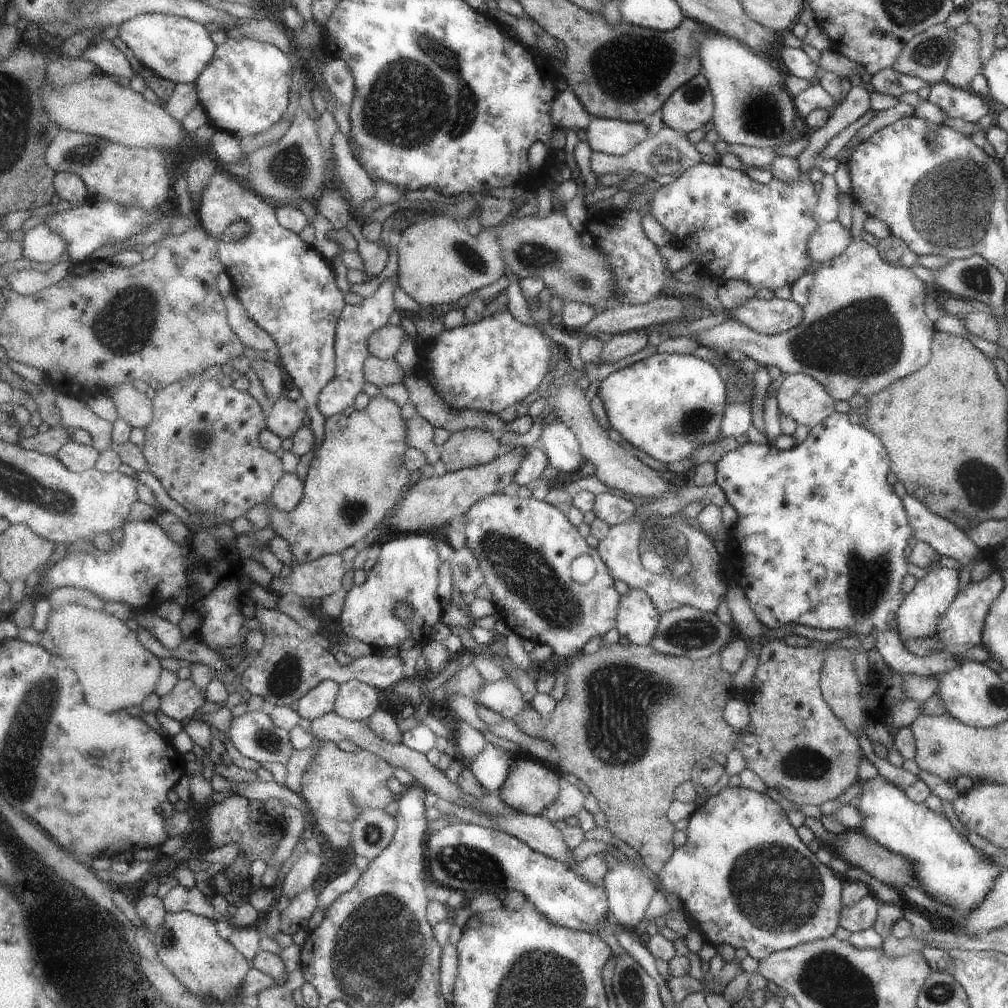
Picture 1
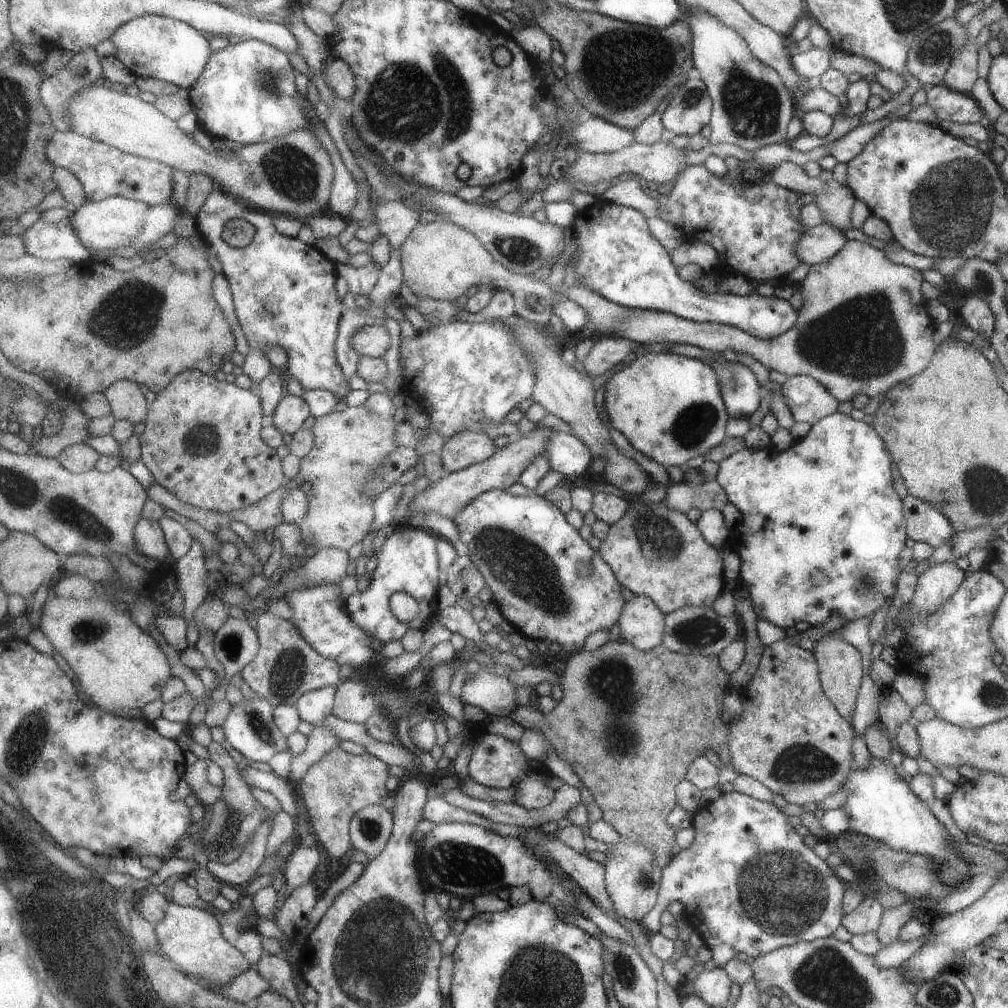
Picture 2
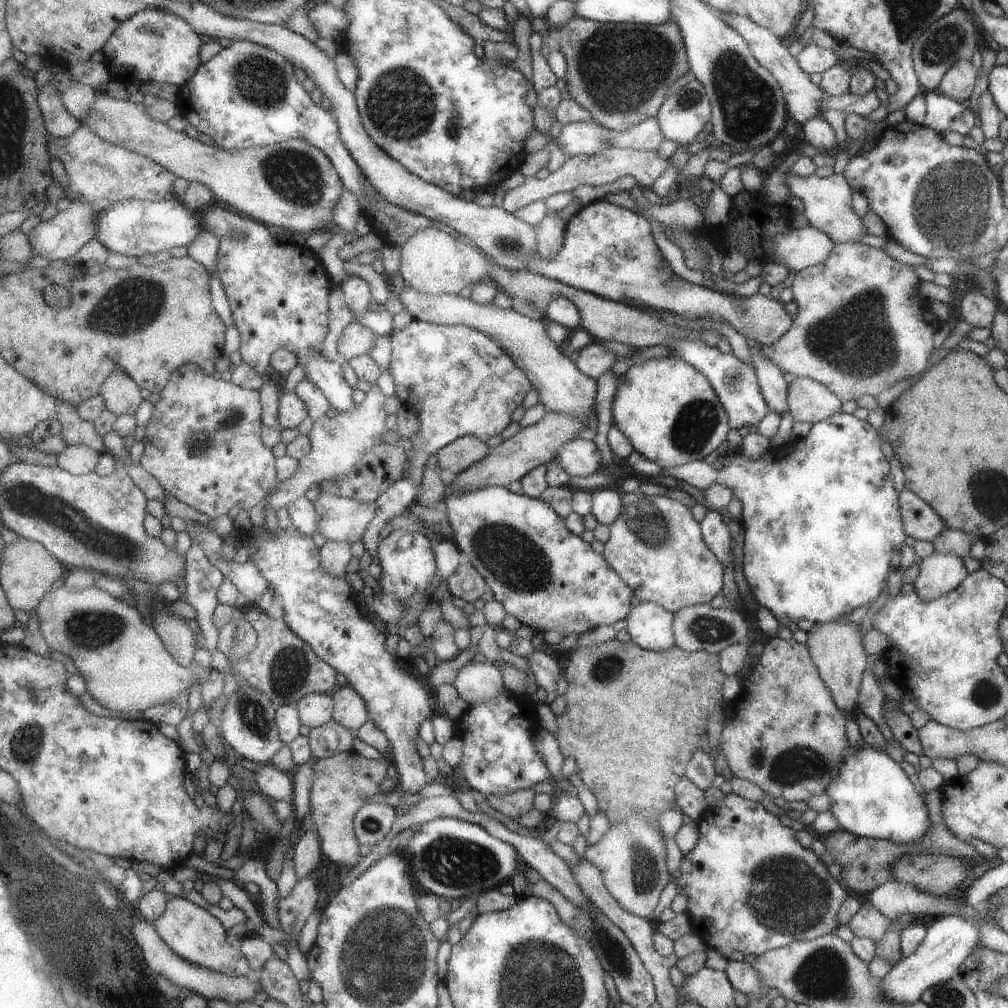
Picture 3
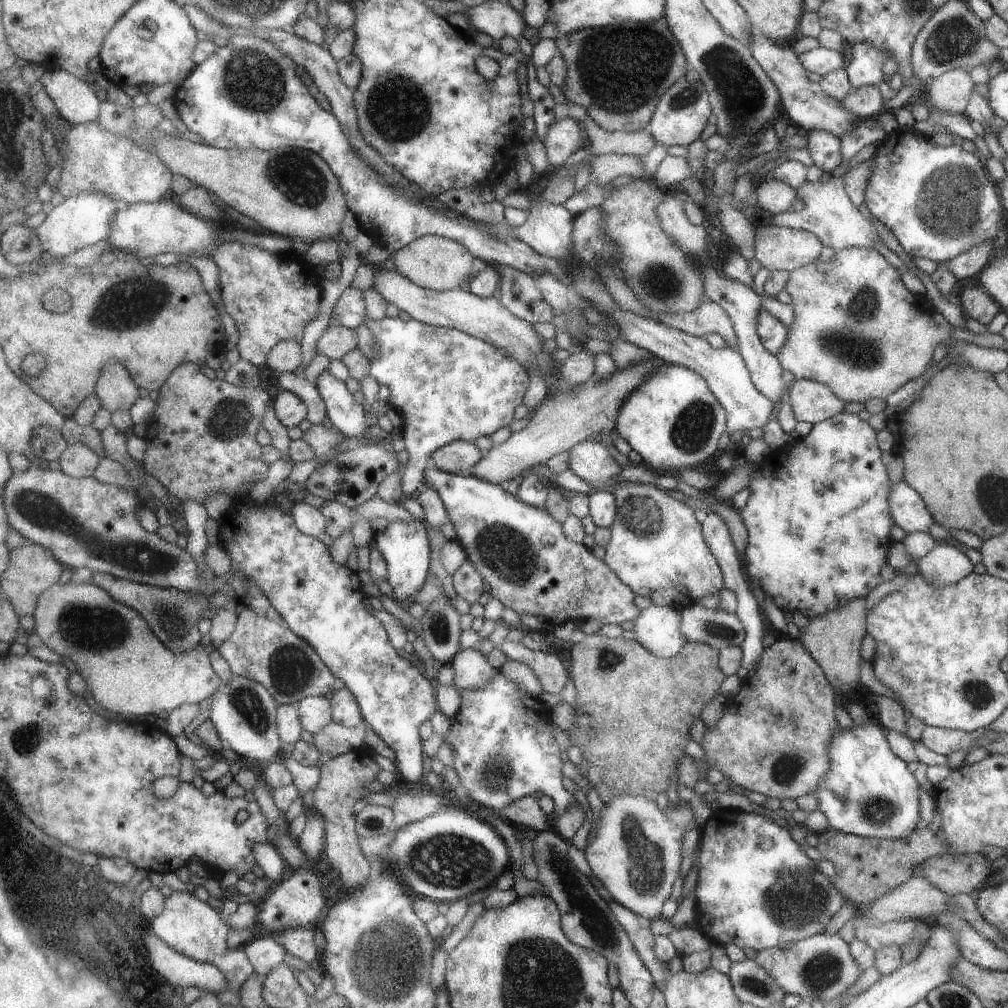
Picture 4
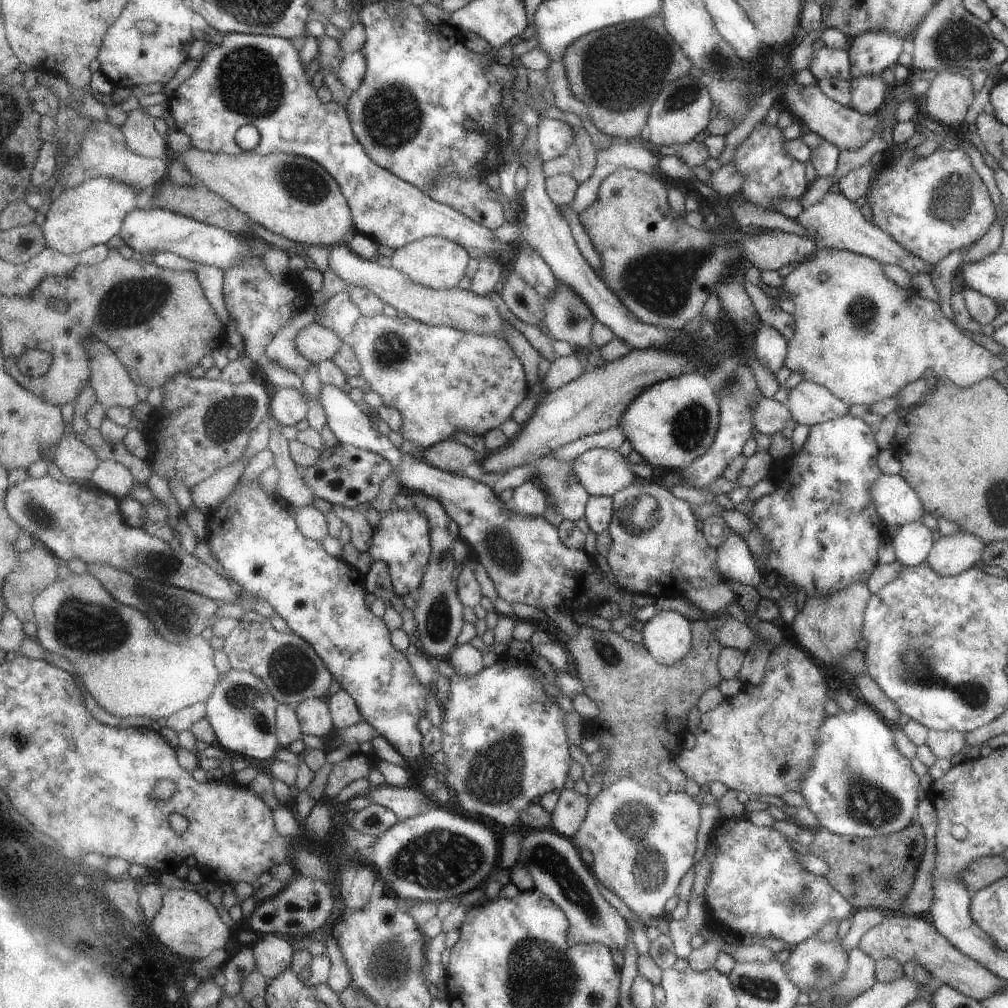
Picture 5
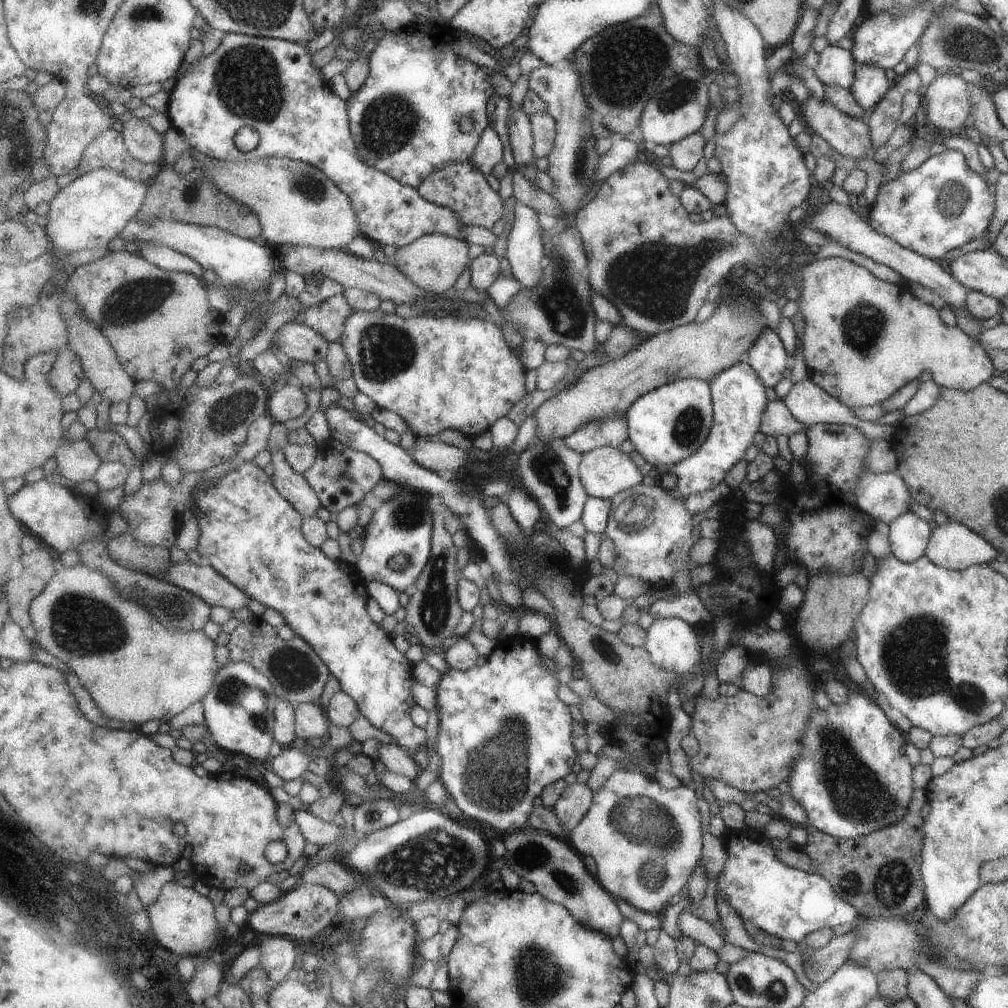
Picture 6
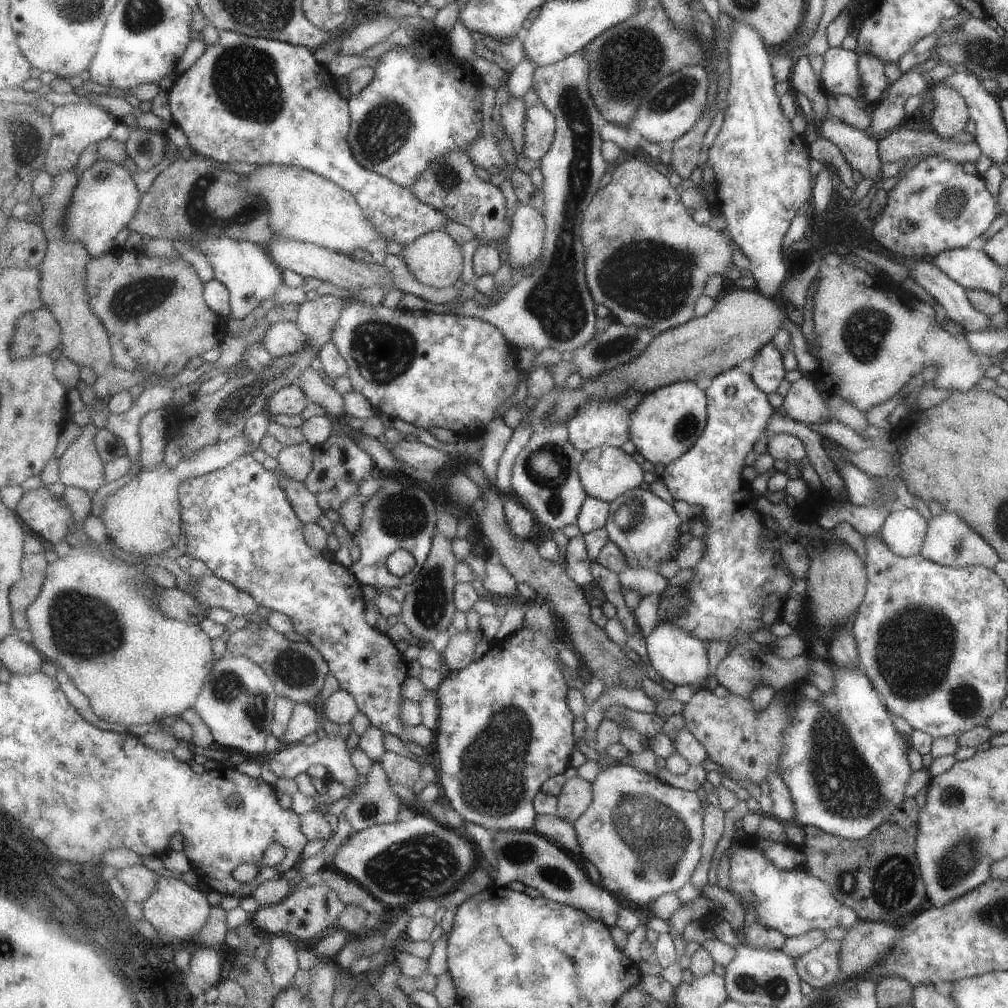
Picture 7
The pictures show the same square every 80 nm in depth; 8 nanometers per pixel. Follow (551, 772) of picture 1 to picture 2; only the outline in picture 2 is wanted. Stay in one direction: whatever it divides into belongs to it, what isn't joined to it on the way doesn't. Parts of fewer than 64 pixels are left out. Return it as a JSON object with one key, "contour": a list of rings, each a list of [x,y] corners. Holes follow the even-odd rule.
{"contour":[[[536,770],[527,775],[520,783],[515,784],[516,803],[529,810],[539,810],[549,806],[556,798],[556,790],[553,790],[547,780],[549,778],[540,775]]]}

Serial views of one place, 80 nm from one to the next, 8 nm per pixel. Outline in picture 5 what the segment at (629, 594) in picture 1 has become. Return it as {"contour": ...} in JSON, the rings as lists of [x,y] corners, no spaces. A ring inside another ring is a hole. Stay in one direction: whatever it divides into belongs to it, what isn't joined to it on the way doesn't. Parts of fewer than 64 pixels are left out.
{"contour":[[[662,610],[649,619],[641,630],[642,642],[661,663],[674,665],[692,651],[692,622],[676,611]]]}

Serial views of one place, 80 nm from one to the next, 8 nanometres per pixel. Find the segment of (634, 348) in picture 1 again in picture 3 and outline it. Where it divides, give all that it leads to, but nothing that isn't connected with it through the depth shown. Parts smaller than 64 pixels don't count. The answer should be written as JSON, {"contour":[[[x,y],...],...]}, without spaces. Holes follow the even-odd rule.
{"contour":[[[593,339],[590,344],[579,350],[579,356],[575,362],[583,374],[596,379],[607,370],[611,371],[620,358],[613,350],[606,348],[603,342]]]}

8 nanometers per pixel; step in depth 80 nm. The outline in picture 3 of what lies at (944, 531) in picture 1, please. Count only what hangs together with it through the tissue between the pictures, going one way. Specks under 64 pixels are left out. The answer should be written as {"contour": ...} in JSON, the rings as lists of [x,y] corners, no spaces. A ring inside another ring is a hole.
{"contour":[[[903,488],[898,492],[897,504],[905,536],[915,541],[933,542],[938,533],[946,529],[933,509],[911,491]]]}

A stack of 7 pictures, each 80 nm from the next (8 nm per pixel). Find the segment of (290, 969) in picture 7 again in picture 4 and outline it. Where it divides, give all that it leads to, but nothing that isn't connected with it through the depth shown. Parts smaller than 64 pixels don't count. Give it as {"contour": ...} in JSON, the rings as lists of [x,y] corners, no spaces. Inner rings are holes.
{"contour":[[[271,934],[254,935],[241,948],[247,953],[254,969],[263,976],[269,975],[271,970],[283,963],[285,954],[289,953]]]}

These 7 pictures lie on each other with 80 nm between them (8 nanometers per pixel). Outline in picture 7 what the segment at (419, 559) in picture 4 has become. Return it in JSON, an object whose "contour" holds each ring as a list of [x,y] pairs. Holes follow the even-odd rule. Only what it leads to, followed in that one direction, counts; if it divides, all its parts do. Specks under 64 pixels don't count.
{"contour":[[[389,478],[383,488],[369,499],[364,499],[362,520],[358,529],[349,536],[353,538],[362,552],[359,560],[351,565],[351,572],[360,580],[361,584],[373,585],[377,590],[387,587],[409,587],[420,575],[425,561],[428,559],[431,544],[437,535],[437,519],[439,507],[435,500],[417,484],[411,482],[397,482]],[[404,548],[415,558],[415,567],[402,577],[396,577],[387,570],[387,558]]]}

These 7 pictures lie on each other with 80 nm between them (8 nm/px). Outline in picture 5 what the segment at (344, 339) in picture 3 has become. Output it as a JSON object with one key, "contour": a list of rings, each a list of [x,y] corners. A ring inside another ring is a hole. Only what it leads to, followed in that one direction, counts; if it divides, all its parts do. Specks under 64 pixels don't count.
{"contour":[[[313,325],[303,328],[298,334],[300,351],[311,361],[322,363],[340,352],[345,340],[332,328]]]}

